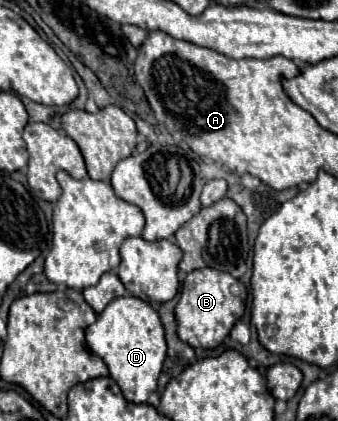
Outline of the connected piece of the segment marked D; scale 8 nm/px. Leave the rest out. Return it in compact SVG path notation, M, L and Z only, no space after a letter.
M138 296L114 298L106 306L98 320L88 326L86 342L92 352L96 352L108 366L110 376L120 386L126 400L142 404L148 400L150 392L156 390L156 382L166 358L166 336L160 320L160 312L146 300Z

